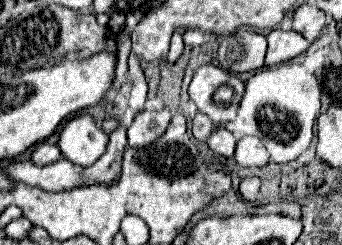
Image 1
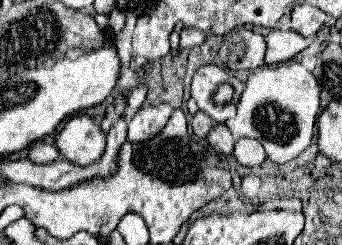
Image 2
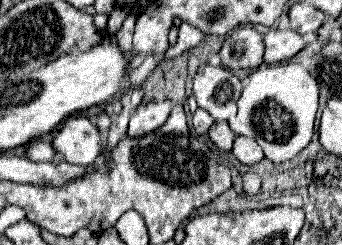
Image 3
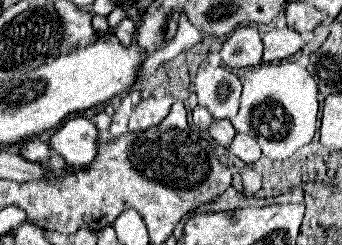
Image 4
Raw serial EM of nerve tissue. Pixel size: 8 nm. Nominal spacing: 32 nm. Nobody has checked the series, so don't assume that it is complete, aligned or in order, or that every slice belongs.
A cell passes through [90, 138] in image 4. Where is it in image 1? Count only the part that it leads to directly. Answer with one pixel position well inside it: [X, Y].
[83, 142]

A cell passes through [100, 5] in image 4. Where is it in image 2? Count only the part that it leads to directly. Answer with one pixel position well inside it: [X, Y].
[106, 5]

